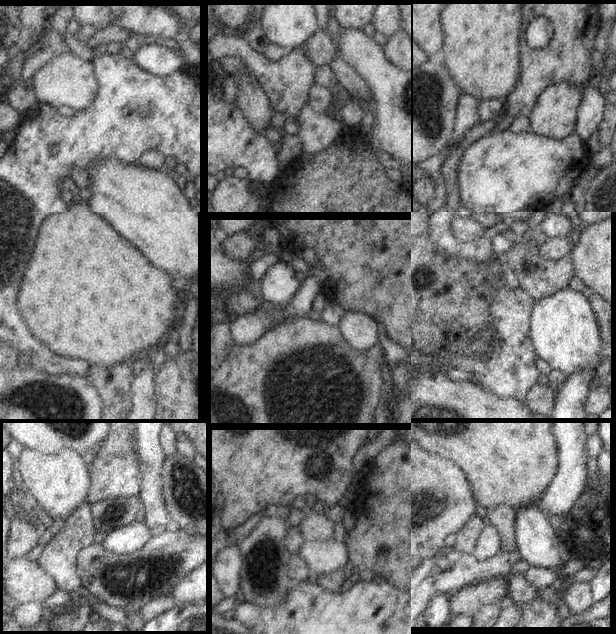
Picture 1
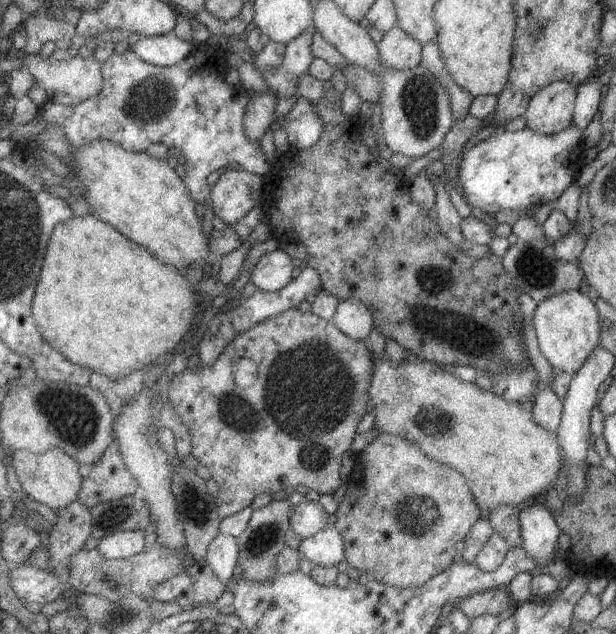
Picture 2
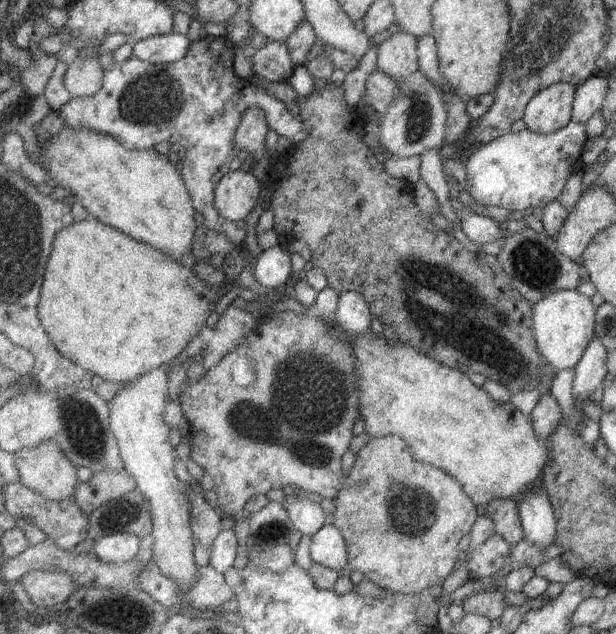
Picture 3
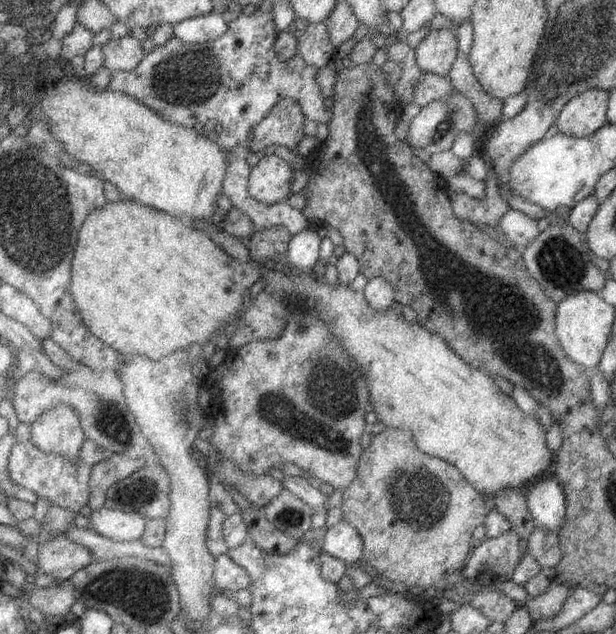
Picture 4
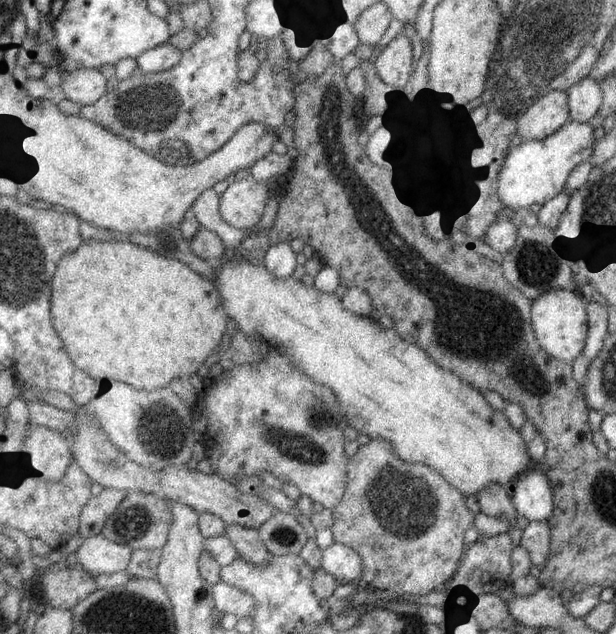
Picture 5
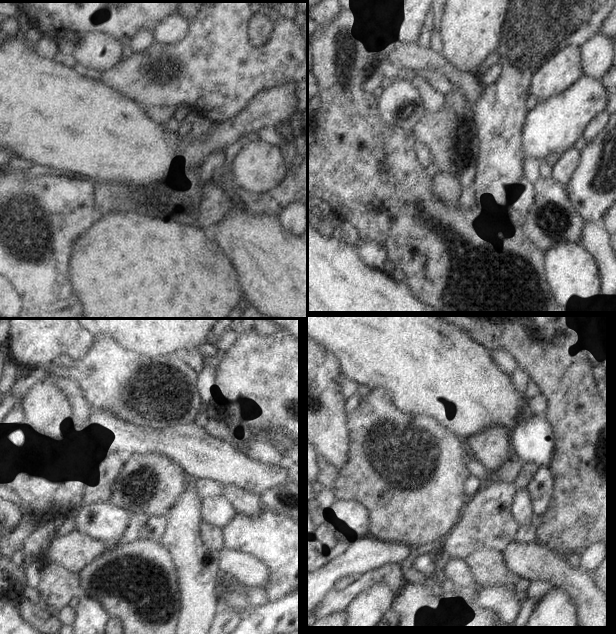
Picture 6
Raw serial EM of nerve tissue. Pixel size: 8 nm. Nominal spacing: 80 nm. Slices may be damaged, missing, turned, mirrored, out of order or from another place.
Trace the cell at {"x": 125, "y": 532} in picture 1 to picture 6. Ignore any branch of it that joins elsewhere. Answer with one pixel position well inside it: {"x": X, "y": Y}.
{"x": 103, "y": 521}

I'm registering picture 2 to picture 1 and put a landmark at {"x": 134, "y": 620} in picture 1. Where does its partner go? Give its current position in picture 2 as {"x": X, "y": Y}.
{"x": 132, "y": 623}

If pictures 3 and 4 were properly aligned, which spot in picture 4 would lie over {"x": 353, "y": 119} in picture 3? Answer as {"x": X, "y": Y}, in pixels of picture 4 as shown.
{"x": 389, "y": 110}

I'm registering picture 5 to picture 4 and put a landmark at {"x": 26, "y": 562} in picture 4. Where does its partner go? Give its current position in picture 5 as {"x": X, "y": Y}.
{"x": 20, "y": 599}

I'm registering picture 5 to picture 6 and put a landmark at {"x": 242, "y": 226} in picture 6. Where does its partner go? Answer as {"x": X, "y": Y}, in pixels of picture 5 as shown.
{"x": 231, "y": 262}

